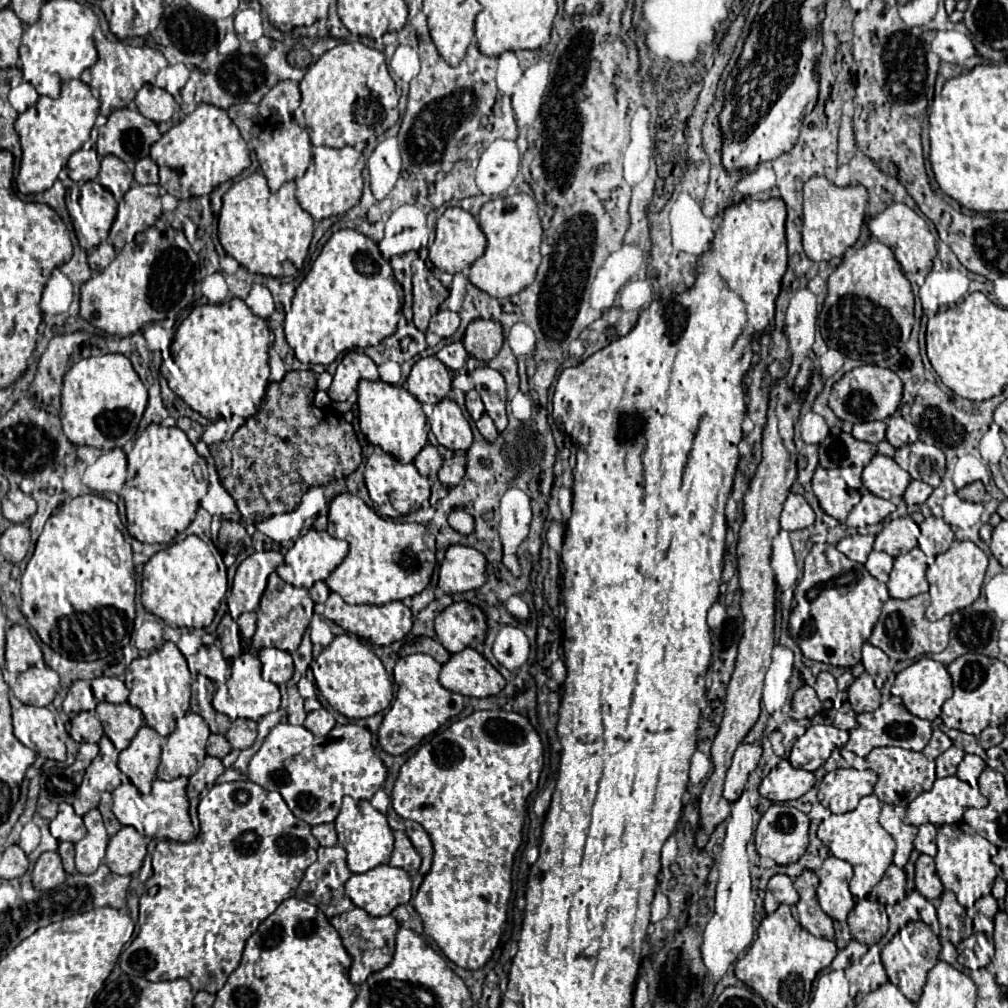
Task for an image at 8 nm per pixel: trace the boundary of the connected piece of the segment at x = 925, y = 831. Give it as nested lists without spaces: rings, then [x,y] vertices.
[[[922,824],[918,828],[914,848],[922,854],[928,854],[928,856],[936,854],[936,826],[934,824]]]

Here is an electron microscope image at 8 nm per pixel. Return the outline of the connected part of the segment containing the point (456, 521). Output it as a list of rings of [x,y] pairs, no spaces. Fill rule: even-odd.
[[[462,508],[452,510],[448,522],[450,522],[450,526],[452,526],[454,530],[458,530],[460,534],[470,534],[470,532],[474,530],[474,518],[472,518],[470,514],[466,514]]]

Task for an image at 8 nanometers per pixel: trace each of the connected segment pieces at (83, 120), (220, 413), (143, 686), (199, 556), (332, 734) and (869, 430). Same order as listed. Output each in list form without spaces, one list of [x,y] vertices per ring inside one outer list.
[[[68,80],[62,84],[60,98],[52,100],[48,96],[40,96],[36,106],[28,108],[24,114],[18,116],[14,128],[20,136],[20,146],[24,154],[16,186],[22,194],[36,194],[52,188],[70,154],[80,150],[82,144],[90,138],[98,108],[100,102],[92,96],[88,84],[84,84],[82,80]]]
[[[232,298],[230,302],[224,302],[224,304],[204,304],[204,306],[196,306],[190,316],[178,326],[176,334],[174,334],[174,342],[171,344],[172,351],[171,357],[164,360],[161,365],[161,374],[167,378],[168,386],[196,412],[200,412],[204,418],[208,420],[218,420],[218,418],[223,418],[229,421],[231,416],[238,415],[242,418],[250,418],[258,412],[258,406],[264,398],[264,392],[266,392],[266,386],[268,386],[268,350],[270,350],[270,328],[268,328],[268,322],[262,320],[262,318],[256,318],[256,314],[252,314],[252,310],[244,304],[244,300],[240,298]]]
[[[164,642],[158,650],[150,652],[148,656],[136,658],[126,668],[126,686],[130,690],[128,702],[140,708],[146,718],[146,724],[162,736],[172,734],[176,726],[176,718],[188,712],[190,684],[192,684],[192,678],[190,678],[186,658],[174,642]]]
[[[188,536],[156,552],[146,562],[142,574],[142,606],[172,628],[194,630],[210,626],[226,590],[226,574],[220,576],[210,548],[198,536]]]
[[[358,724],[334,726],[324,738],[314,736],[304,726],[274,726],[248,766],[248,778],[252,782],[280,792],[294,816],[310,826],[334,822],[346,794],[358,800],[370,800],[382,788],[386,776],[388,768],[372,746],[370,730]]]
[[[862,422],[862,424],[856,424],[854,426],[852,436],[856,440],[878,444],[878,442],[884,440],[884,430],[886,430],[886,424],[884,422]]]

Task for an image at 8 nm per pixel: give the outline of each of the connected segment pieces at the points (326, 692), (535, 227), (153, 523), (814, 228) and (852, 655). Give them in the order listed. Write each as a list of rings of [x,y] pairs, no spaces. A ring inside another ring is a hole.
[[[350,634],[336,636],[332,644],[322,650],[322,654],[316,658],[314,680],[328,704],[336,712],[354,720],[368,718],[386,710],[394,698],[390,676],[384,670],[380,658],[360,638]]]
[[[528,194],[498,196],[486,202],[478,214],[482,232],[488,238],[488,246],[482,258],[478,258],[470,268],[470,282],[494,298],[514,296],[536,278],[540,266],[540,244],[542,244],[542,224],[538,216],[538,204]]]
[[[150,424],[128,452],[128,480],[122,490],[126,502],[128,532],[140,542],[172,542],[196,516],[200,500],[208,490],[206,460],[190,444],[180,428]],[[200,472],[200,478],[196,476]]]
[[[814,176],[804,184],[804,228],[802,244],[810,260],[822,262],[844,256],[844,252],[854,246],[864,224],[868,204],[868,192],[864,186],[840,188],[824,176]]]
[[[814,544],[804,560],[804,576],[794,588],[796,606],[790,614],[790,636],[798,642],[804,656],[830,666],[852,668],[860,662],[860,648],[870,638],[872,628],[880,616],[882,604],[890,598],[884,582],[876,580],[860,562],[852,562],[848,556],[836,550],[832,544]]]

